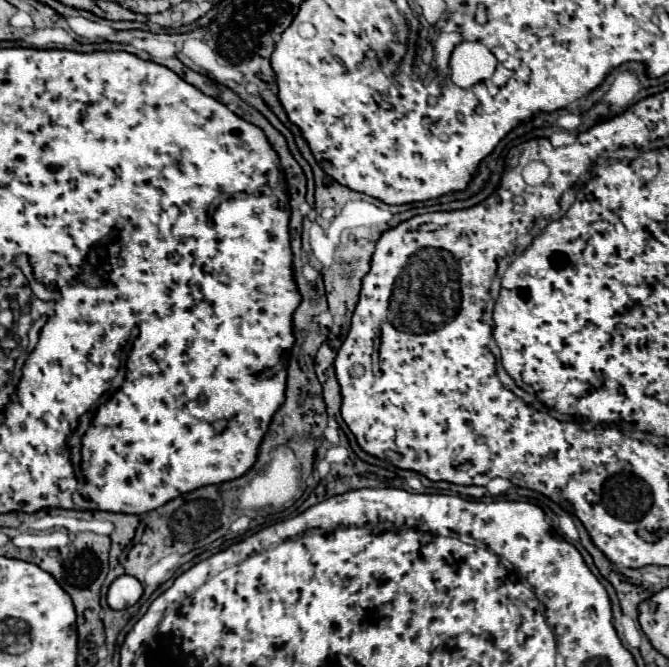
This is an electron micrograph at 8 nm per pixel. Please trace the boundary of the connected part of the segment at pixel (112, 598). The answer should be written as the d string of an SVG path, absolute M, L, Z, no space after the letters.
M121 575L111 583L107 593L107 603L111 609L121 611L135 605L141 599L141 595L143 595L141 583L131 575Z

